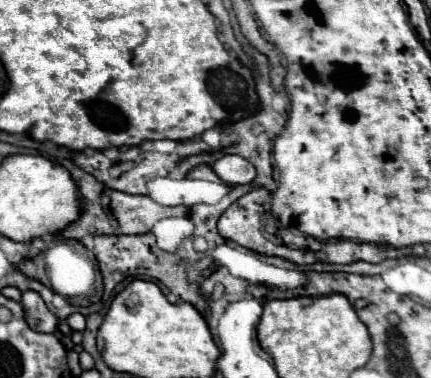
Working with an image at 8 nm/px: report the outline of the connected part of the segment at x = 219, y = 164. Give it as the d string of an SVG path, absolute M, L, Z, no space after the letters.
M224 156L212 164L212 170L230 186L250 184L256 180L256 168L242 156Z

